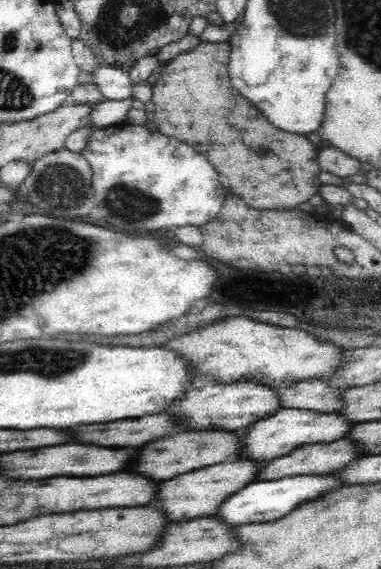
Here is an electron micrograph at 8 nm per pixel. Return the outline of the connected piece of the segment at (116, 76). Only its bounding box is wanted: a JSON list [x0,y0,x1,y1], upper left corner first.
[94,65,134,100]

